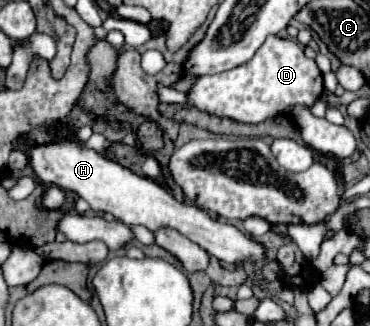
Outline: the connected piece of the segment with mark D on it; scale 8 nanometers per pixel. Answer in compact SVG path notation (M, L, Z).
M270 36L256 50L254 58L234 70L214 76L200 76L188 92L188 104L206 110L208 114L222 114L242 124L258 124L280 112L292 112L296 104L312 106L322 94L322 72L316 62L304 56L300 44L290 38Z

